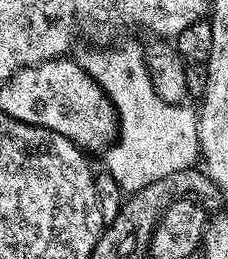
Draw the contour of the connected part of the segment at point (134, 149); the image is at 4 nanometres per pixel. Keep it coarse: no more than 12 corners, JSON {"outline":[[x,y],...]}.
{"outline":[[133,43],[85,51],[117,111],[103,152],[132,193],[199,159],[198,112],[159,97]]}

